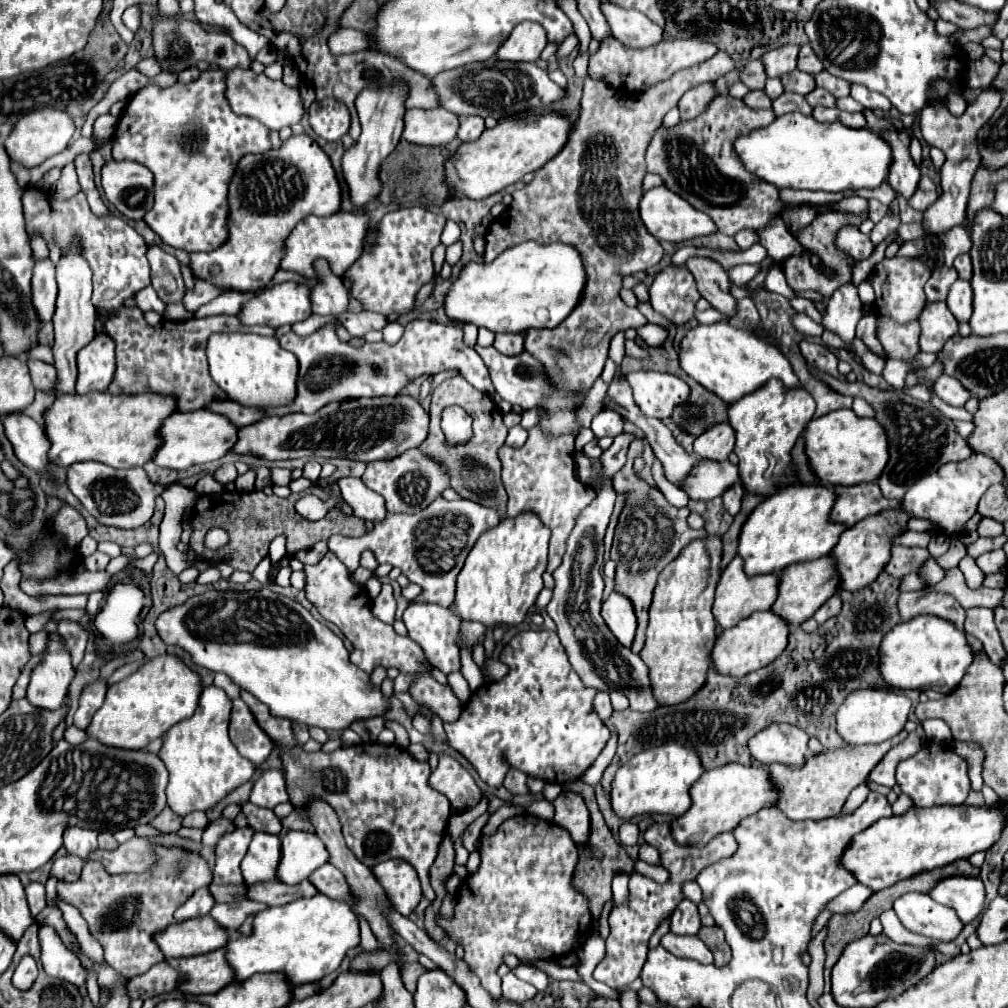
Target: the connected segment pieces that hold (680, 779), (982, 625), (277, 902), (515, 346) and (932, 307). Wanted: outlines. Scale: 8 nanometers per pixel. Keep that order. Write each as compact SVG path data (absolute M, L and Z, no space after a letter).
M669 742L645 752L635 754L629 762L625 762L611 784L611 810L615 816L623 820L631 820L633 816L681 816L689 806L689 788L705 770L701 768L699 756L695 750L685 748L677 742Z
M973 606L967 608L967 618L965 618L965 630L973 634L975 638L981 640L983 650L995 664L1003 664L1007 660L1007 654L1001 646L997 628L993 624L993 608L987 606Z
M303 880L295 886L287 886L285 882L267 882L267 884L255 884L249 886L249 898L255 902L263 902L267 906L283 906L299 898L311 898L317 894L315 886L311 886L309 880Z
M495 334L493 346L507 356L515 356L523 350L523 336L521 334Z
M927 302L921 316L921 340L923 352L939 352L943 344L957 334L957 320L945 302Z

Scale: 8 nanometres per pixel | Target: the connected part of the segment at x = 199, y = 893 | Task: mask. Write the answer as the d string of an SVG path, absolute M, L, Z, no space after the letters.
M201 886L199 890L195 890L195 894L175 910L175 920L187 920L187 918L197 918L197 916L205 916L209 914L209 910L213 908L215 900L213 894L209 892L209 886Z

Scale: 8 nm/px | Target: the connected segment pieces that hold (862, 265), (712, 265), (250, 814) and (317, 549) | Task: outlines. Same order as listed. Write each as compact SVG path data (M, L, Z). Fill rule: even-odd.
M895 231L876 247L875 252L868 259L855 262L852 267L852 282L855 286L858 286L872 272L876 263L884 259L887 246L896 239L897 232Z
M691 256L685 268L693 274L697 288L705 300L711 302L713 308L733 316L735 312L735 298L729 294L729 274L727 270L707 256Z
M245 802L241 806L241 812L247 818L247 824L255 830L255 832L267 832L267 834L279 834L281 832L281 822L279 818L273 814L273 810L267 808L259 808L251 802Z
M317 542L311 550L299 550L299 554L295 554L295 558L301 560L303 564L317 564L325 554L327 554L327 544Z

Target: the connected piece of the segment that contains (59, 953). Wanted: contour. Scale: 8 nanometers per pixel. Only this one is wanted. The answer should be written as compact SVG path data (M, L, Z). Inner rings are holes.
M51 926L39 928L39 940L41 940L41 964L49 976L73 982L79 986L81 994L87 996L85 990L85 970L79 962L79 958L59 942L59 934L51 930Z

